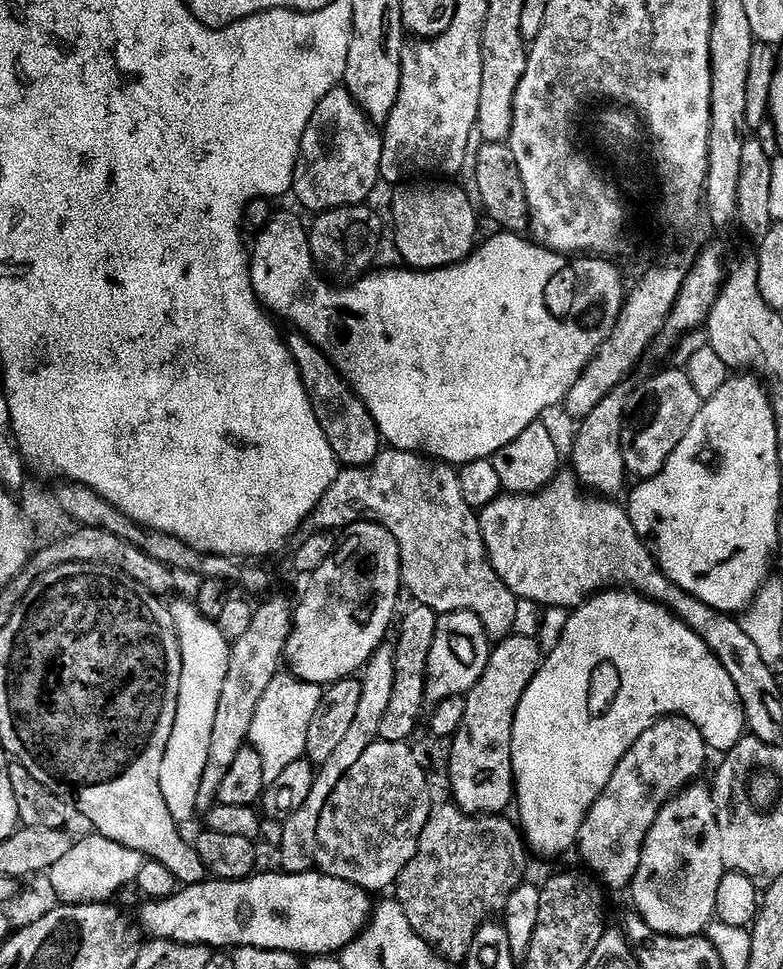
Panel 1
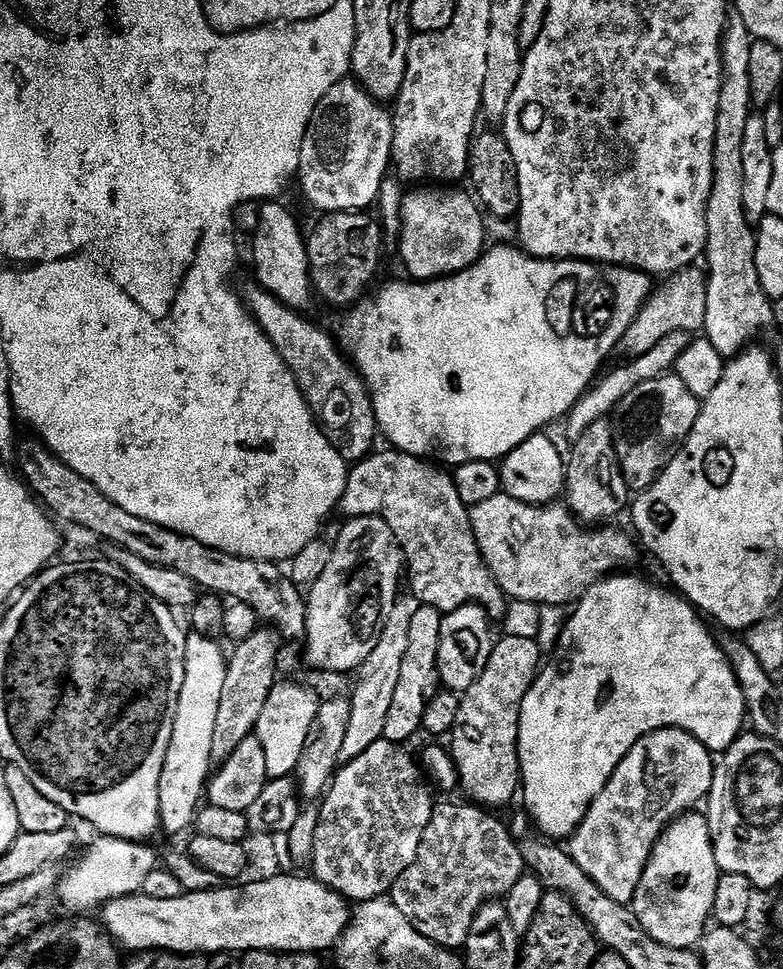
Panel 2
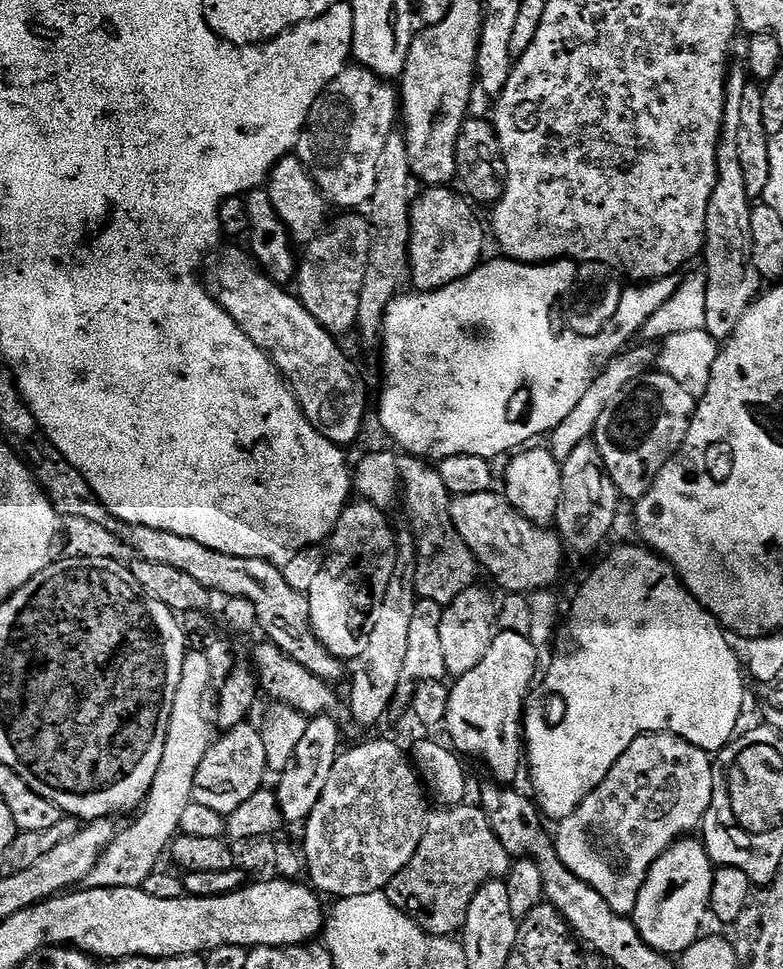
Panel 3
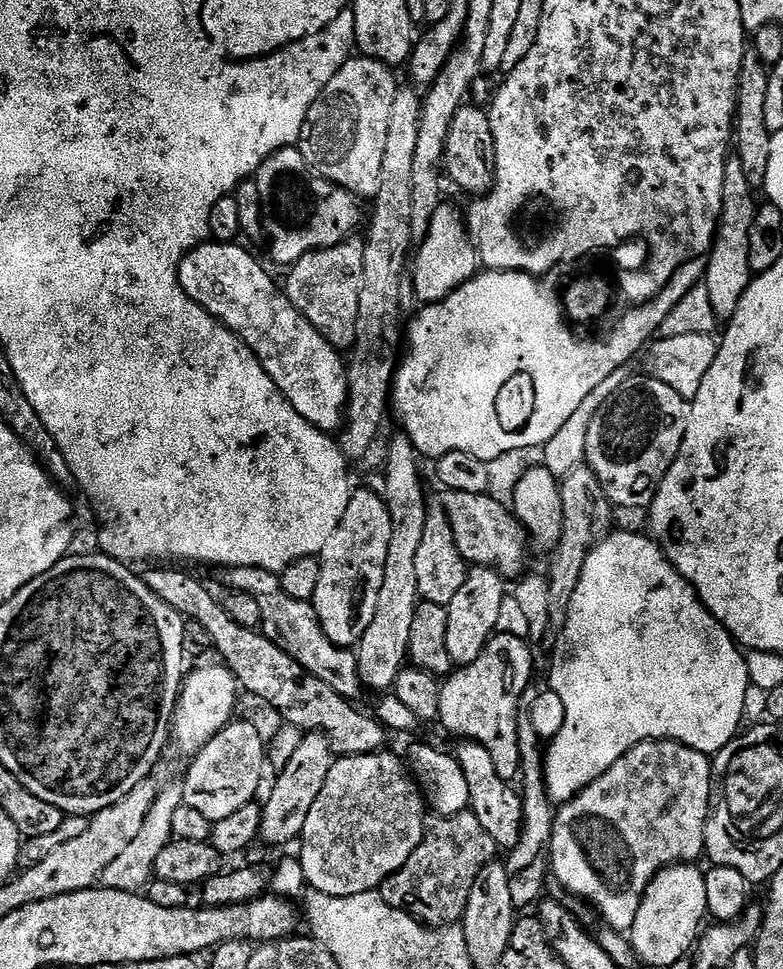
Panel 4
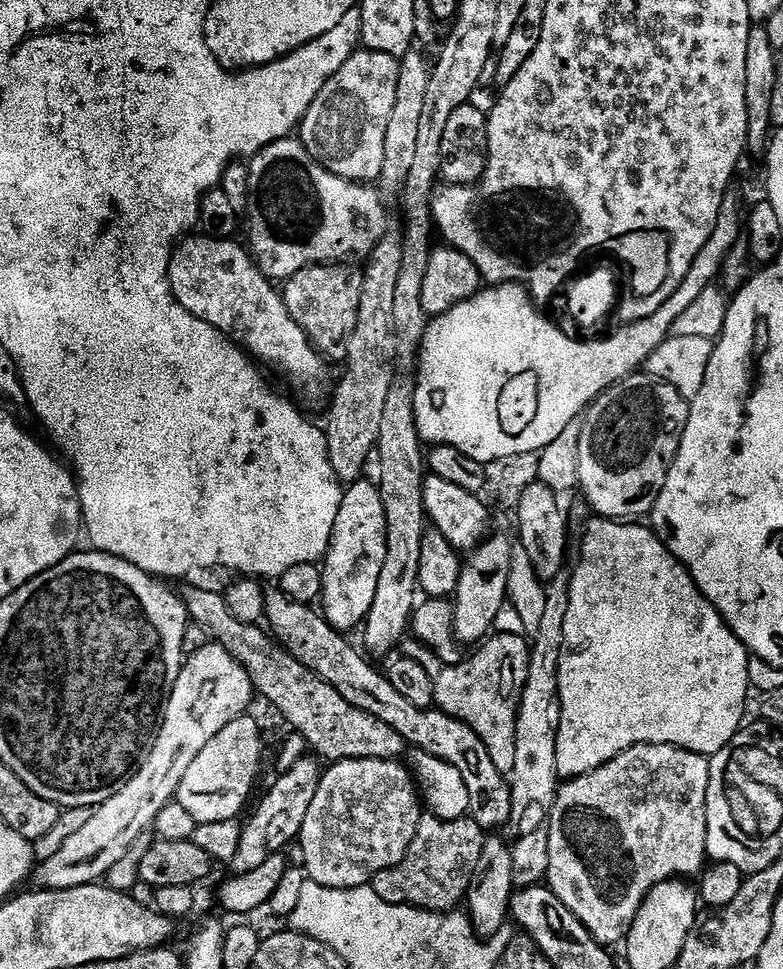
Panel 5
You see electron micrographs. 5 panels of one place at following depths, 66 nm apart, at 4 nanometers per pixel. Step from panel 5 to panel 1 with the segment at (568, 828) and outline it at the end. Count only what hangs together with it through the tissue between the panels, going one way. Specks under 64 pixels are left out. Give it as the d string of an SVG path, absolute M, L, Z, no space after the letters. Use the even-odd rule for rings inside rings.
M677 714L659 720L622 758L610 782L588 811L580 831L578 853L612 888L627 889L640 865L648 831L658 814L704 768L710 757L700 728L687 715Z

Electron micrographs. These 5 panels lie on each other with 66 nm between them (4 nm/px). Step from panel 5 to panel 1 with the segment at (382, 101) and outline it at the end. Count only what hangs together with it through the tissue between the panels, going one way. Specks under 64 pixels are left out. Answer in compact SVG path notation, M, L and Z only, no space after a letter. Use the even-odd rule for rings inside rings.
M341 86L330 90L322 102L318 102L318 110L308 123L306 134L302 138L300 157L296 163L296 173L292 179L291 195L312 214L329 212L332 208L351 208L353 204L364 204L367 196L381 183L380 163L384 153L384 138L379 127L371 124L369 113L358 106L358 102L349 94L347 88Z

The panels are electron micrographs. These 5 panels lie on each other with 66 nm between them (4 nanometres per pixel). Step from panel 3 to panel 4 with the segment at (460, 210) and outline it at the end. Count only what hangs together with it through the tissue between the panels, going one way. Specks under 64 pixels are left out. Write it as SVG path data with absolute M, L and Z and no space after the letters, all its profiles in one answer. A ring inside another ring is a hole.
M441 202L430 218L430 230L424 240L419 241L418 268L413 269L412 285L414 296L421 305L437 304L445 300L454 290L458 290L468 280L472 280L481 271L480 253L472 245L467 225L463 217L448 202Z

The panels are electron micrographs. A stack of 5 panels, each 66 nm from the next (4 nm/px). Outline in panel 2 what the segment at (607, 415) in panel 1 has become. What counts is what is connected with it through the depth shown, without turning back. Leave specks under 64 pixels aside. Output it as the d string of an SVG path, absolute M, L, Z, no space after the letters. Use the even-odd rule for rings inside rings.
M607 419L594 422L582 435L575 437L572 453L566 456L564 496L566 507L581 525L604 526L630 504L630 489L616 457L614 428Z

